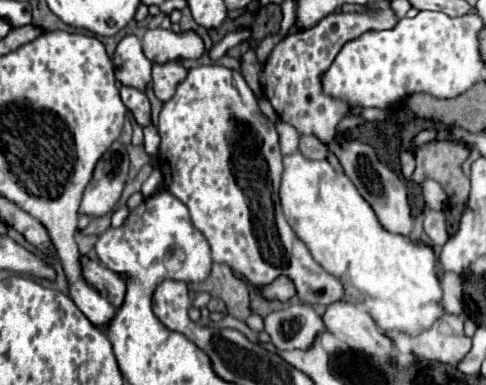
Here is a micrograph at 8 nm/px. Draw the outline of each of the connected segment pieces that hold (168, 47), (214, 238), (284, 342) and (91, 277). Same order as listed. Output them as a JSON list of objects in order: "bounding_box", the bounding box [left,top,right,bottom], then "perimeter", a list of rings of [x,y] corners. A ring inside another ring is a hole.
[{"bounding_box":[142,28,204,64],"perimeter":[[[164,28],[146,30],[142,36],[142,50],[148,60],[164,64],[178,58],[196,60],[204,54],[204,42],[196,32],[172,32]]]},{"bounding_box":[158,64,346,306],"perimeter":[[[220,64],[190,68],[186,78],[178,84],[176,94],[164,102],[160,110],[158,134],[162,140],[160,170],[164,174],[166,190],[188,206],[192,224],[204,234],[212,248],[214,262],[228,264],[234,272],[240,272],[252,284],[270,284],[278,276],[286,276],[292,280],[296,296],[308,304],[328,306],[332,300],[346,300],[340,282],[324,272],[324,268],[320,268],[306,244],[296,238],[282,214],[278,198],[282,178],[278,132],[274,124],[260,112],[254,92],[248,88],[244,76],[238,70]]]},{"bounding_box":[264,304,324,350],"perimeter":[[[292,304],[282,310],[270,312],[264,318],[264,330],[278,350],[310,348],[314,336],[324,332],[320,316],[308,304]]]},{"bounding_box":[84,258,124,308],"perimeter":[[[84,258],[84,278],[100,294],[106,294],[106,298],[116,308],[120,306],[120,300],[124,300],[124,280],[120,276],[116,276],[114,272],[108,272],[108,268],[104,268],[102,264]]]}]

